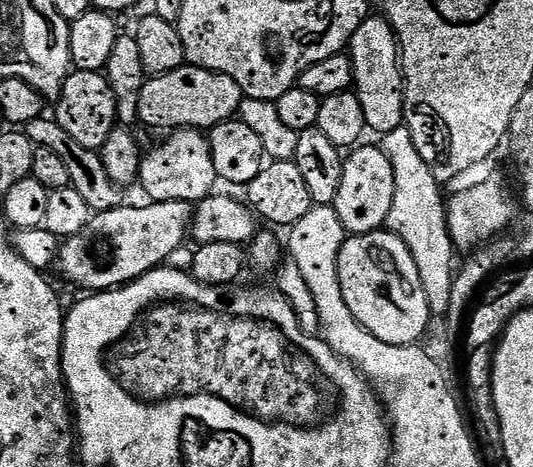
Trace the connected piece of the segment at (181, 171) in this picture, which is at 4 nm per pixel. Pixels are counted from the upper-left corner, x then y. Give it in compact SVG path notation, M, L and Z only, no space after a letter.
M179 129L168 134L169 137L162 145L157 145L153 150L146 152L141 158L140 188L145 188L145 193L150 202L155 201L187 201L196 203L204 197L210 196L213 189L219 185L219 178L215 171L215 163L211 159L209 138L200 129Z

